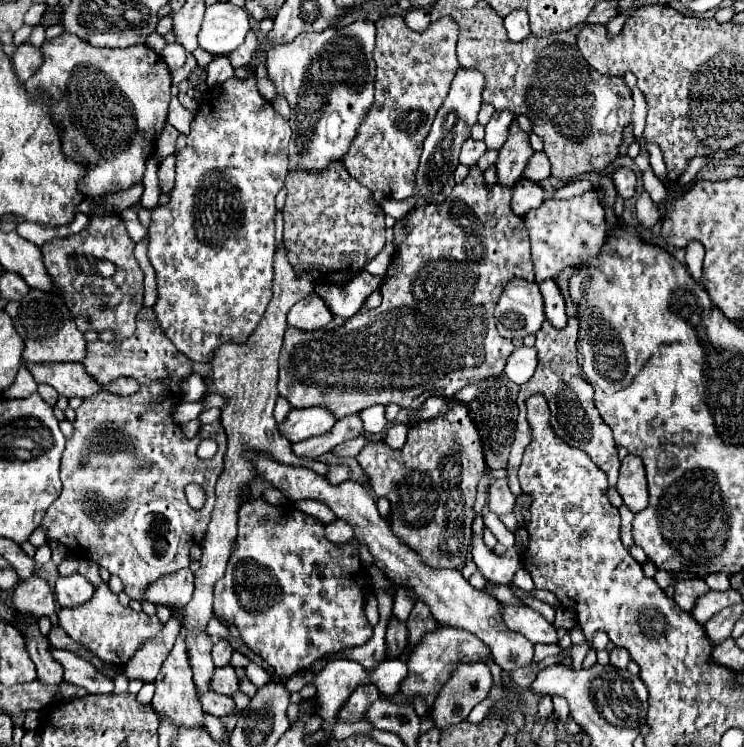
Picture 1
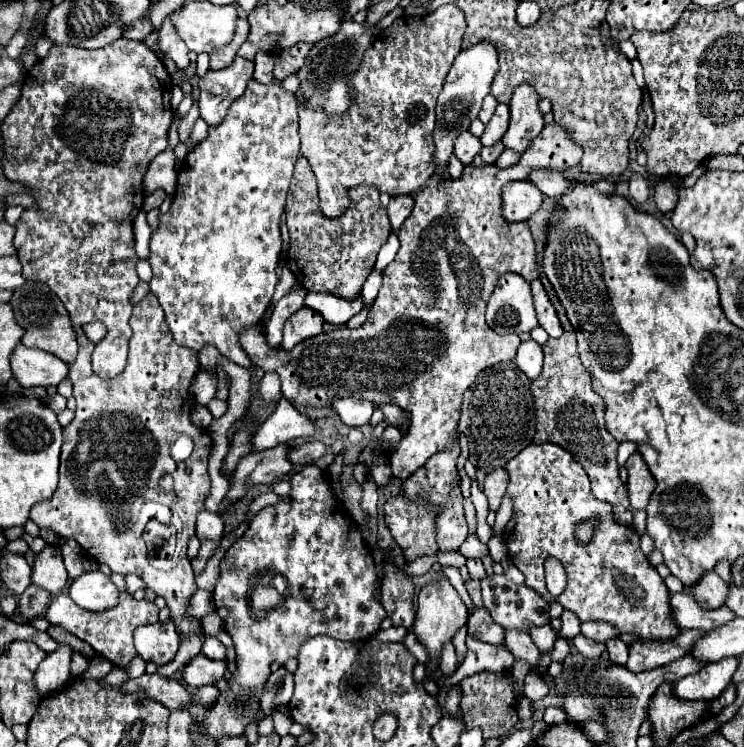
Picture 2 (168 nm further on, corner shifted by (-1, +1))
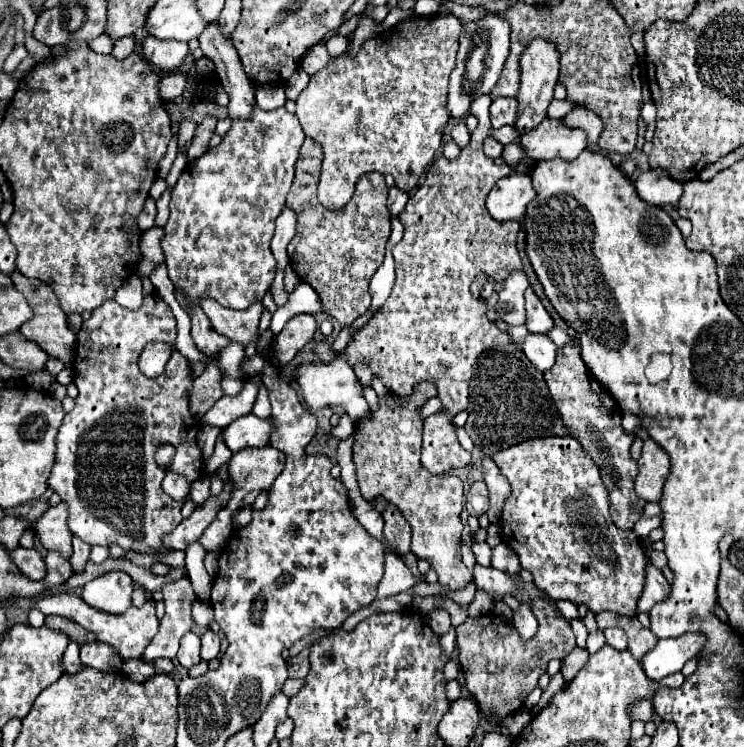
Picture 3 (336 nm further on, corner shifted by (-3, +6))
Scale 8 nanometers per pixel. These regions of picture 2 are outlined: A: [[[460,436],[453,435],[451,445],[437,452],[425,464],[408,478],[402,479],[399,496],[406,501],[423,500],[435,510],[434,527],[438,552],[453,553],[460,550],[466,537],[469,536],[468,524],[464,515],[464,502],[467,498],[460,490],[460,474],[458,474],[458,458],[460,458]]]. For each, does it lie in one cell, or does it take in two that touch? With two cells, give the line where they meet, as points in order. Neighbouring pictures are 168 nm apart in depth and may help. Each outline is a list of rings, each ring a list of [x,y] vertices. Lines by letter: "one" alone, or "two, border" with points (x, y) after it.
A: one

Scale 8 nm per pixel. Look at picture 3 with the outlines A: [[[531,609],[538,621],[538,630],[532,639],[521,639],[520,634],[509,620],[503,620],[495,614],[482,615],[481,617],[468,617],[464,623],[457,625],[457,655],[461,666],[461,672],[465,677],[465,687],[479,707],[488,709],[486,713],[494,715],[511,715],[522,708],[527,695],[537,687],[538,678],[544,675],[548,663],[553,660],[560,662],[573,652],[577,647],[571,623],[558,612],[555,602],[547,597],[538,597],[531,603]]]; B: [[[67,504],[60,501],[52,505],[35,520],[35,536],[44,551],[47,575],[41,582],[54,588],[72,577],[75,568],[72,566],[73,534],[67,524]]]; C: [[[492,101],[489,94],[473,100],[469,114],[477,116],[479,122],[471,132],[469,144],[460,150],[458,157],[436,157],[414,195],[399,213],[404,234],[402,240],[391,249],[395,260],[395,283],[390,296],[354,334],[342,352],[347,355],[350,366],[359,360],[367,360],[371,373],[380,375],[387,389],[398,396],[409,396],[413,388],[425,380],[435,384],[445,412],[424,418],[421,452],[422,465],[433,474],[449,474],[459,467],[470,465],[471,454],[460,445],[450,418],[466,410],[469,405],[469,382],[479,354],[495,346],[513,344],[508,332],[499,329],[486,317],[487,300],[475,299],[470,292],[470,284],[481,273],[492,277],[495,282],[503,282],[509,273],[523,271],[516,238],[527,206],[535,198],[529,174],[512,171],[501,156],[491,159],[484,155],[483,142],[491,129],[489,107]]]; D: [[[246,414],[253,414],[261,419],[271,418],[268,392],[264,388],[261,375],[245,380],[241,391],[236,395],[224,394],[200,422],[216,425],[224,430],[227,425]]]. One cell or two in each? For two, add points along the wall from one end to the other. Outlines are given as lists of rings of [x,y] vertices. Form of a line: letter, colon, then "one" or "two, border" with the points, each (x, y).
A: one
B: two, border (44, 553), (54, 550), (70, 558)
C: two, border (511, 171), (489, 189), (485, 196), (485, 206), (497, 220), (514, 219), (519, 222)
D: two, border (248, 380), (253, 380), (258, 386), (257, 395), (252, 403), (251, 413)

